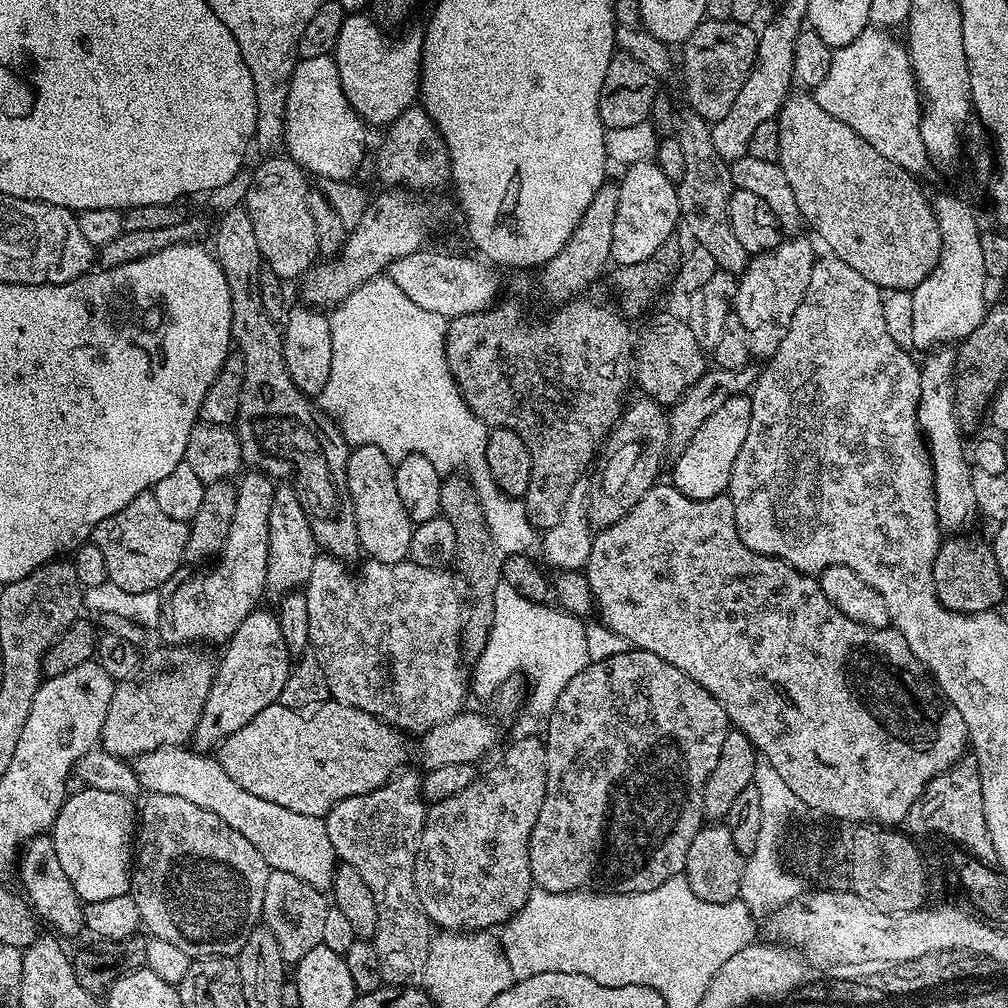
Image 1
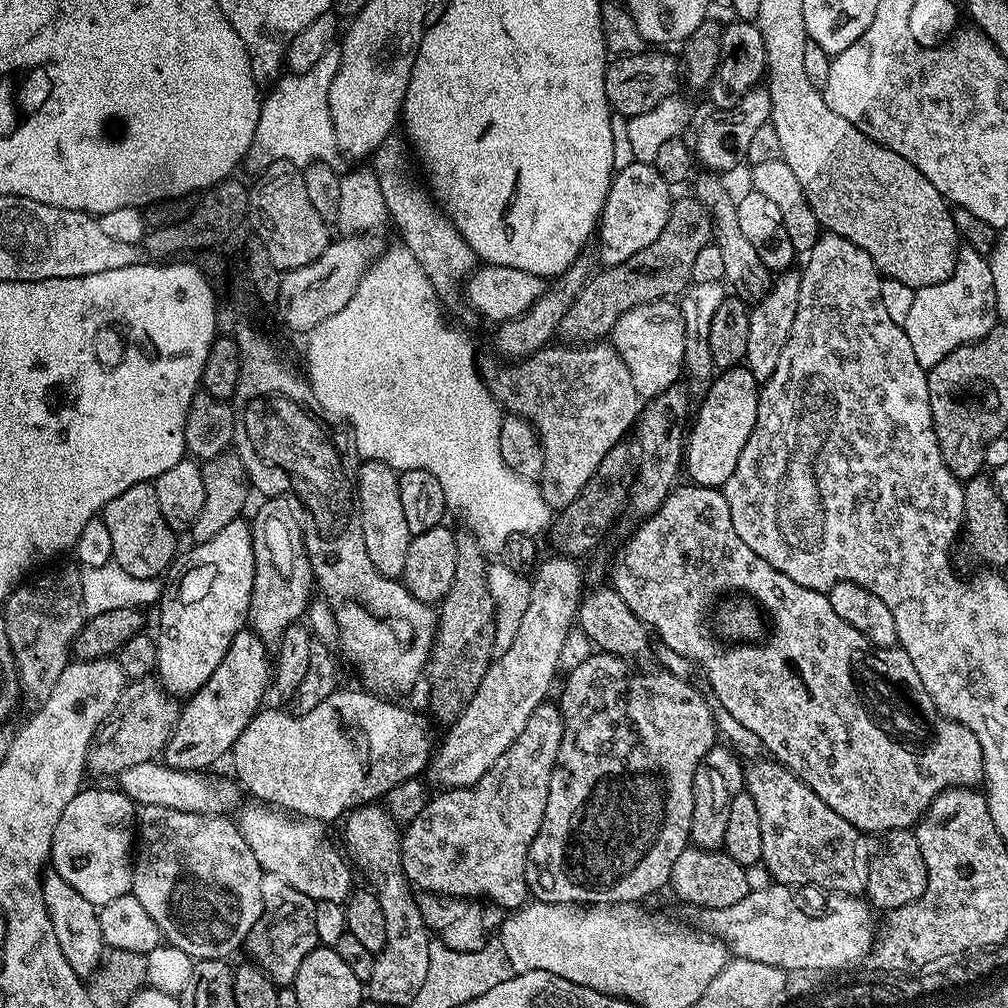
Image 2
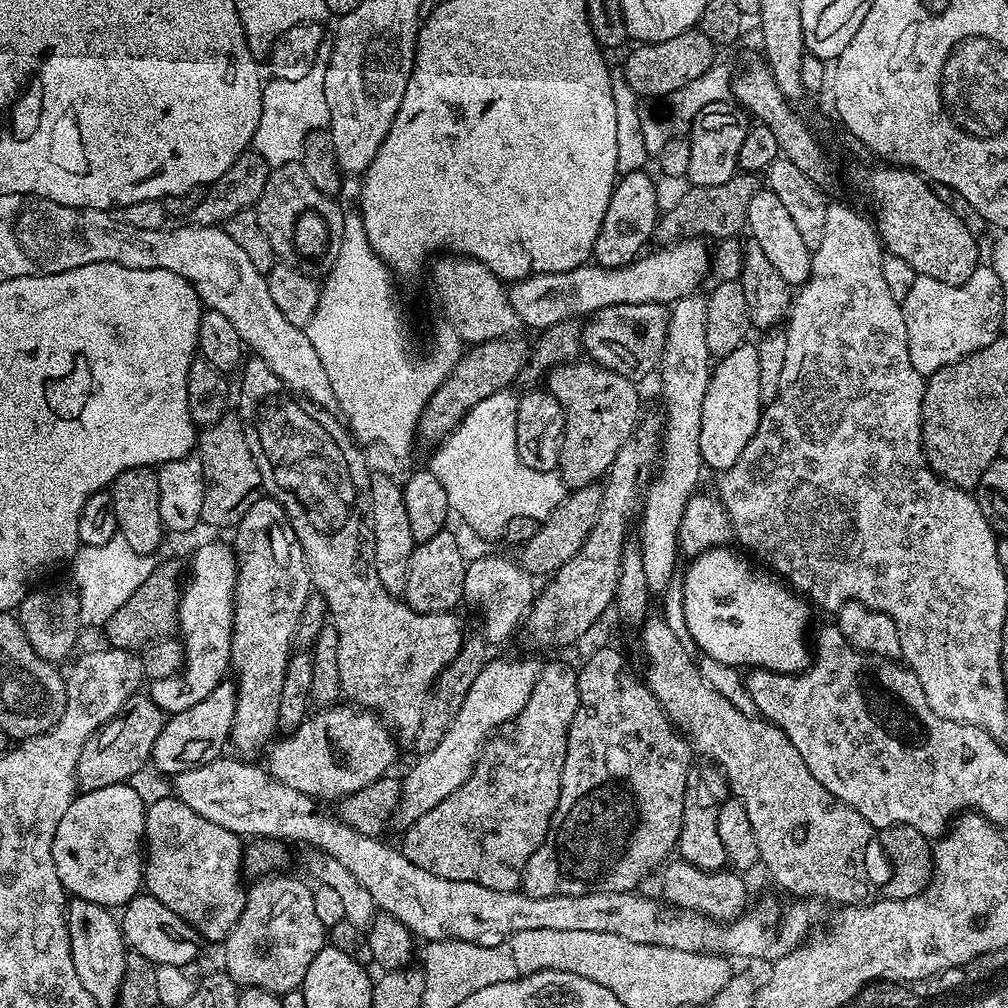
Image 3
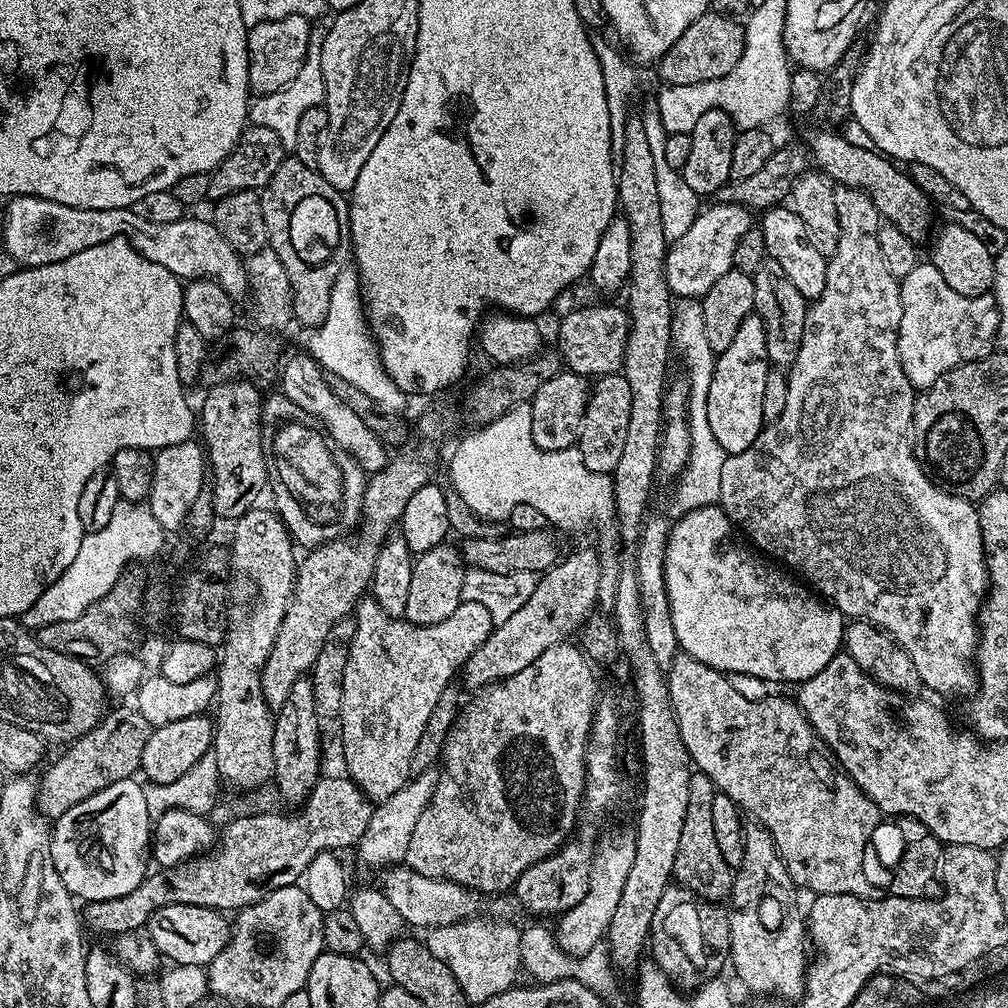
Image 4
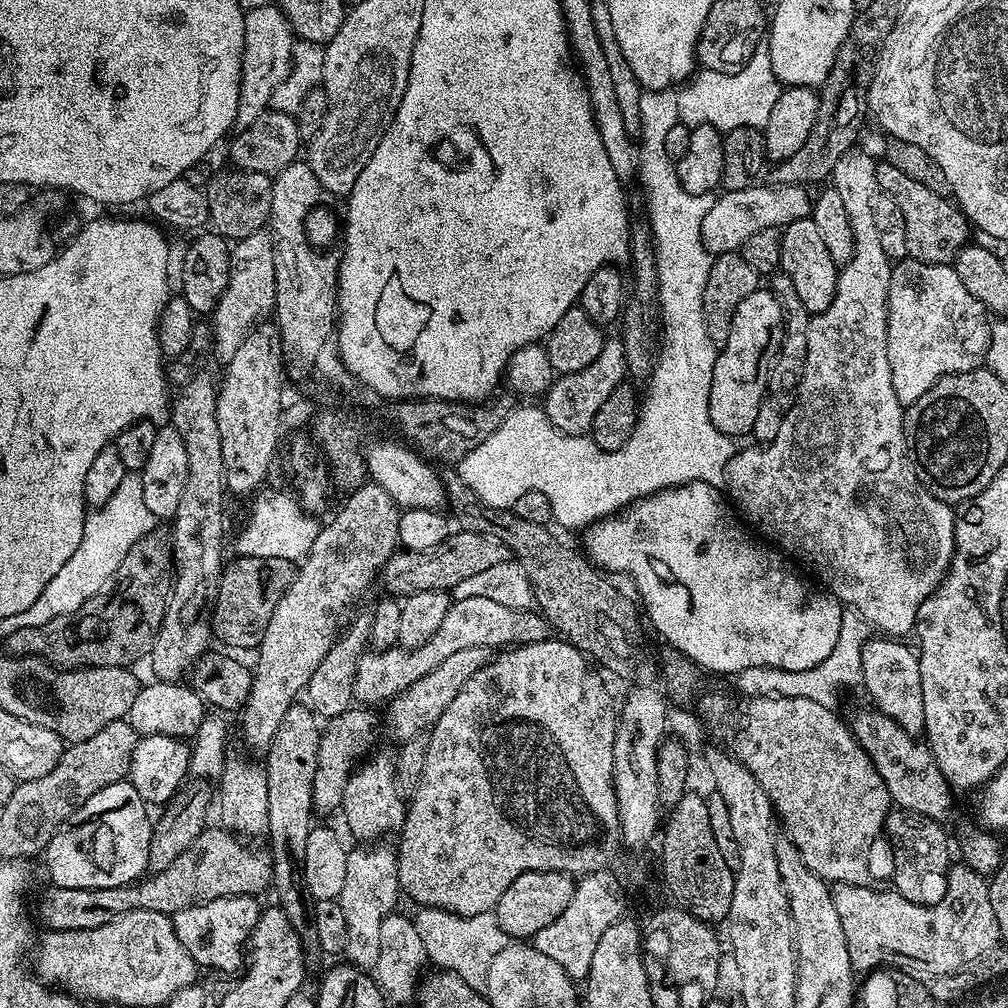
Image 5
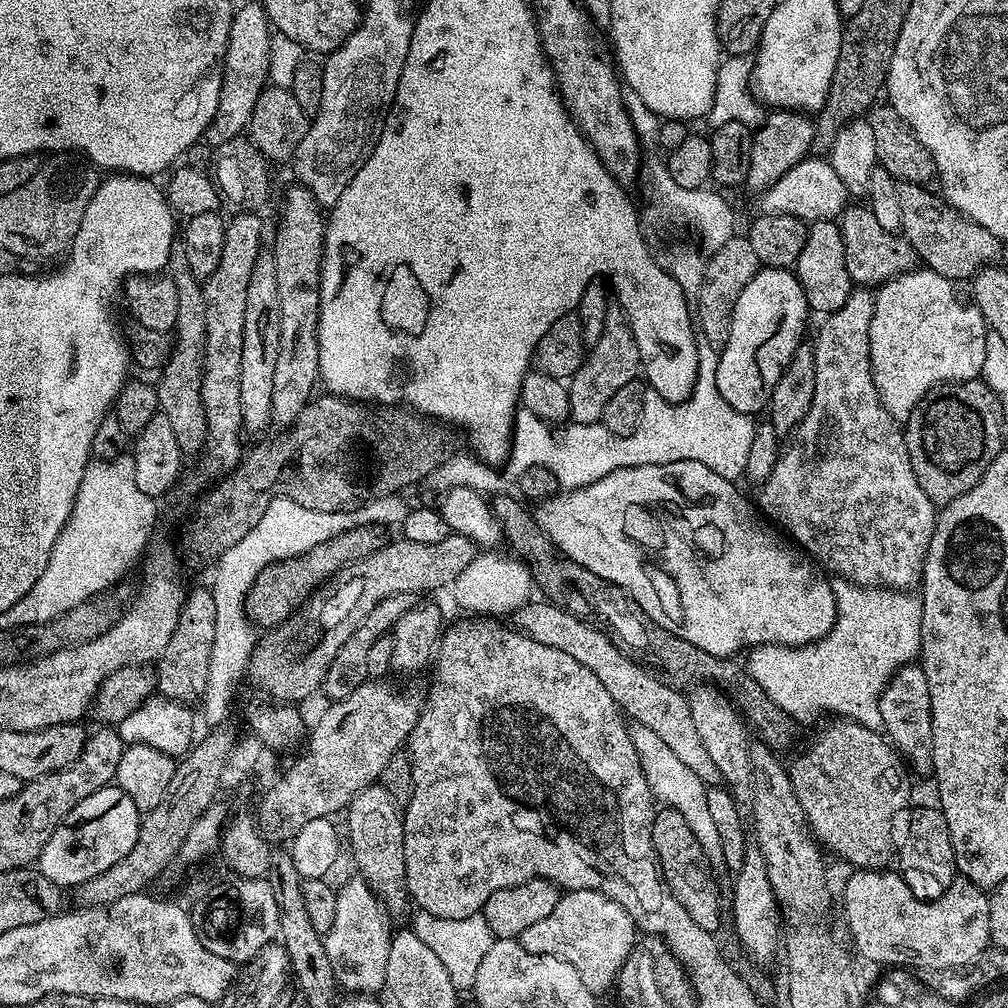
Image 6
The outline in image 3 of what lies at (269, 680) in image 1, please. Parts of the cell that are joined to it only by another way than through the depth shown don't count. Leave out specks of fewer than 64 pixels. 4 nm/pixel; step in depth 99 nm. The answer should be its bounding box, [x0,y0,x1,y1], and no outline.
[151,678,235,778]

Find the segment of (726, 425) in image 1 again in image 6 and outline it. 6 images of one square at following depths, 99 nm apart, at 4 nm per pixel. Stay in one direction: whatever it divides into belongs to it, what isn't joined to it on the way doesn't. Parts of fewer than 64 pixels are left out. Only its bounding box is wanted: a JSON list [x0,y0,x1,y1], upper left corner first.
[716,268,810,414]

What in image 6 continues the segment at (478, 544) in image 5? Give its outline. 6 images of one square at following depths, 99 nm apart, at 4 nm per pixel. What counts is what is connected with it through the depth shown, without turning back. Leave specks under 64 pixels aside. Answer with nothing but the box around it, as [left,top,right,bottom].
[247,534,478,702]

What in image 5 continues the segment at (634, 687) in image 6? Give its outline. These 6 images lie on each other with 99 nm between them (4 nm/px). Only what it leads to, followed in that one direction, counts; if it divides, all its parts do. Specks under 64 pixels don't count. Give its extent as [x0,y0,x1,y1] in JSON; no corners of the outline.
[355,598,550,706]

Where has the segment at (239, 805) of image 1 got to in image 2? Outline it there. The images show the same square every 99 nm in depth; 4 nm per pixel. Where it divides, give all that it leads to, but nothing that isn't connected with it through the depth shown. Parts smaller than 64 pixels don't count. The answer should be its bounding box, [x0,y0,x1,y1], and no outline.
[238,802,354,904]

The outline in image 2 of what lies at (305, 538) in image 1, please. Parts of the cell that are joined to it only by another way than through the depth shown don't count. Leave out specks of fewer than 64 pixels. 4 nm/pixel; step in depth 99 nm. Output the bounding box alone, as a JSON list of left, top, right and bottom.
[248,496,314,646]

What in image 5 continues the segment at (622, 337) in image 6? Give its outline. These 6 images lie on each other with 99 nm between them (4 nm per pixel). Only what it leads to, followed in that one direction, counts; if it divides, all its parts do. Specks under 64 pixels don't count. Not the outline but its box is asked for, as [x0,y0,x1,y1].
[542,338,628,436]

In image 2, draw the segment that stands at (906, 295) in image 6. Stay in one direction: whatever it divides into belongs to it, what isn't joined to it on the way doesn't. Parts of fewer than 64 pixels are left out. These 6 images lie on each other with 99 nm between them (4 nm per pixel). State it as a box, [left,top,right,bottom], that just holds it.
[902,246,997,370]

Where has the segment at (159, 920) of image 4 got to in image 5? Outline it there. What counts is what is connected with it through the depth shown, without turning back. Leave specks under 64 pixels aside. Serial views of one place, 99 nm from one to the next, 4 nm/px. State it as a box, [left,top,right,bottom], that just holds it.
[172,896,262,973]

